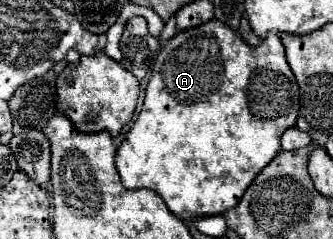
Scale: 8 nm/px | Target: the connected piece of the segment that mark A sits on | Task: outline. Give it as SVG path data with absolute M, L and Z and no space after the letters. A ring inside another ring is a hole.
M213 19L199 25L199 27L193 27L191 31L179 31L159 51L157 61L153 65L149 87L145 91L143 109L137 115L137 121L133 123L129 133L125 135L123 145L117 149L115 163L117 163L119 177L121 177L121 185L125 189L151 189L151 191L155 191L165 201L169 211L173 215L177 215L179 219L183 219L183 221L195 221L199 217L221 215L223 211L235 207L241 201L243 193L253 183L257 173L265 165L269 165L271 159L281 151L281 135L283 135L285 129L295 125L297 115L299 115L299 87L297 87L295 75L293 75L293 71L291 71L291 67L289 67L289 63L285 59L285 49L283 49L279 33L271 33L267 39L261 41L259 47L249 47L247 43L243 43L243 39L241 39L241 35L237 31L231 31L231 27L223 27L221 23L215 23Z

